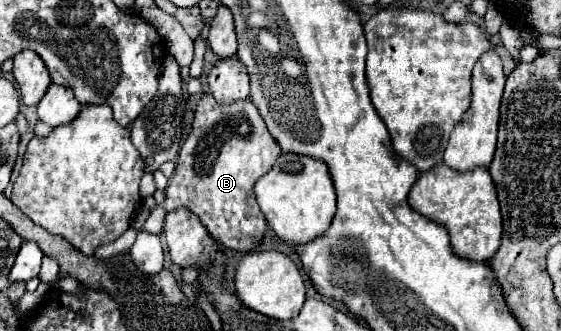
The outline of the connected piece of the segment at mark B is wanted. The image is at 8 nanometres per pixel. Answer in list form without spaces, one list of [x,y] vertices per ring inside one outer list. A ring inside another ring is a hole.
[[[209,92],[203,94],[195,108],[193,132],[189,134],[177,156],[177,168],[173,178],[169,180],[165,202],[150,212],[141,230],[129,227],[115,242],[100,246],[94,256],[110,259],[124,255],[141,231],[160,235],[166,214],[173,212],[175,208],[187,208],[189,212],[197,214],[201,222],[207,226],[209,234],[219,244],[231,250],[249,252],[257,248],[267,232],[267,220],[259,210],[253,186],[257,178],[271,170],[279,154],[279,144],[269,134],[263,118],[259,116],[251,100],[241,100],[225,106],[215,102],[215,98]]]

